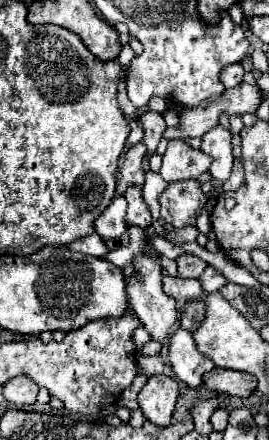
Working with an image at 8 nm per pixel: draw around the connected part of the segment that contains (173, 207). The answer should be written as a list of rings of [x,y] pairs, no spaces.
[[[194,180],[170,182],[170,186],[160,194],[160,216],[172,228],[192,226],[204,204],[206,196]]]

